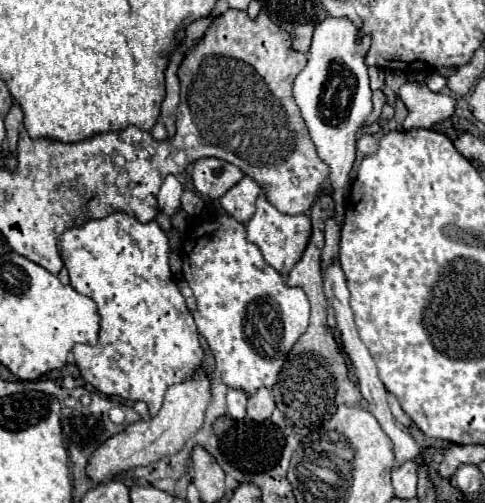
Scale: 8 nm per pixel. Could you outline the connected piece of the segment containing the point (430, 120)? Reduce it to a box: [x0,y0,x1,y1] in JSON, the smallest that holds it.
[400,83,456,129]

